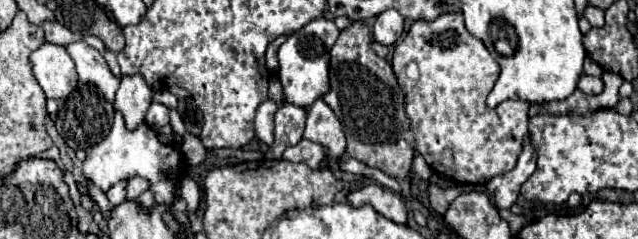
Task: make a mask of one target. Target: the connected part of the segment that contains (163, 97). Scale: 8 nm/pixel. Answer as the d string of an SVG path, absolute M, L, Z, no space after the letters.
M159 90L153 94L153 102L165 104L167 108L177 108L177 98L169 90Z

